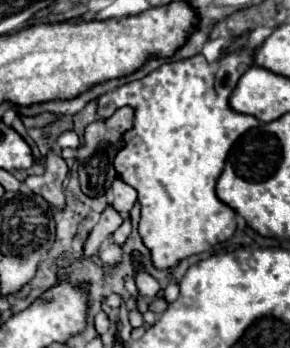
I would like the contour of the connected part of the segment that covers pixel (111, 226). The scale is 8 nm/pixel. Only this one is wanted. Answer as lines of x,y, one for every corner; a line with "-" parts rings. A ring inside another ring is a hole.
106,208
100,216
100,222
94,226
94,230
90,232
88,236
88,242
84,246
84,256
86,258
92,258
94,254
98,254
100,250
100,244
110,236
114,234
114,230
124,222
124,218
114,210
114,208

